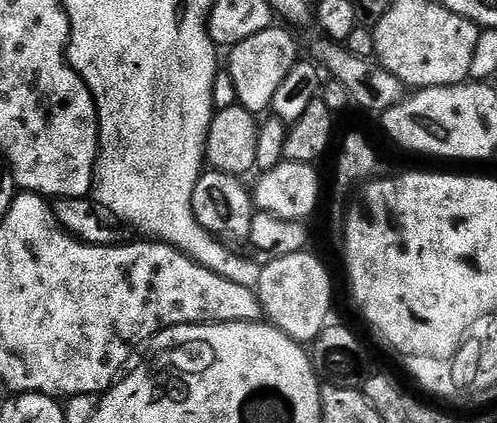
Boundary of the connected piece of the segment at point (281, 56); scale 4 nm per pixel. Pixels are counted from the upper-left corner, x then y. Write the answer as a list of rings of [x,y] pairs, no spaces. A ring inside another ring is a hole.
[[[271,25],[268,29],[252,33],[252,37],[235,43],[229,48],[228,55],[230,55],[228,78],[234,89],[237,106],[255,113],[261,113],[262,110],[265,112],[269,108],[272,93],[276,91],[278,84],[296,59],[293,37],[278,25]]]

